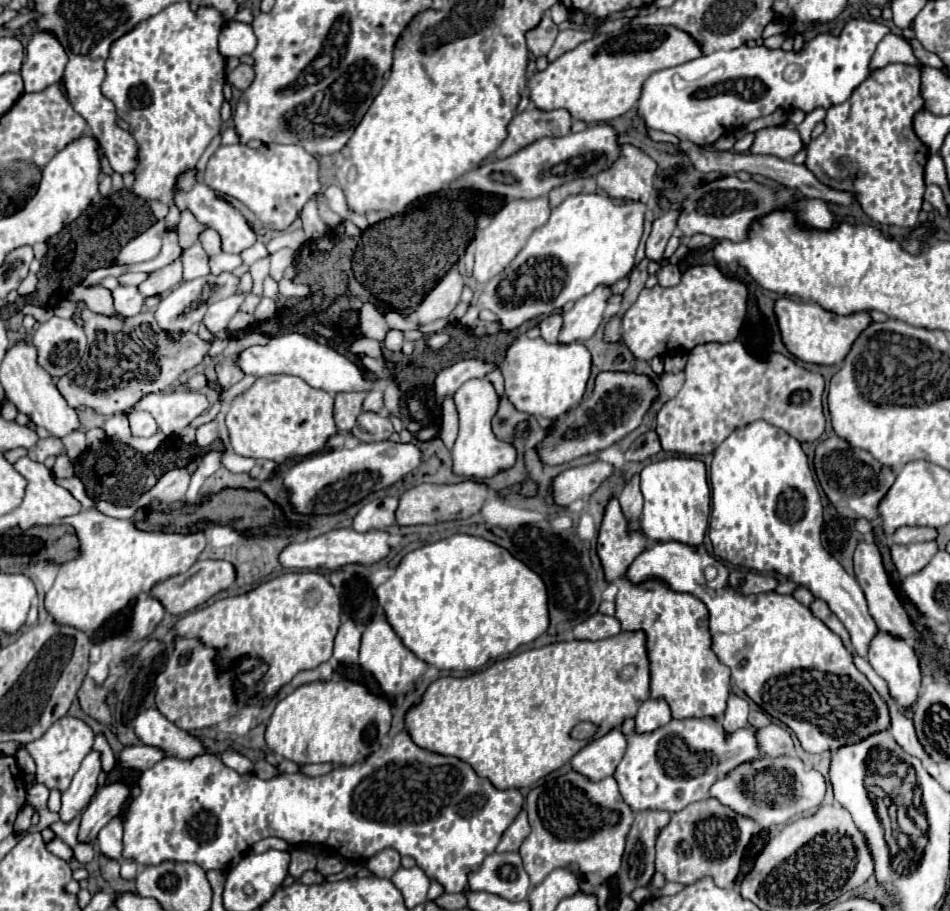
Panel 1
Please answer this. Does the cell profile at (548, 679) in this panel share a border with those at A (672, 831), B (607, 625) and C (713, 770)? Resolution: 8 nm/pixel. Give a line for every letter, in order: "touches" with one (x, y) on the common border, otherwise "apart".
A: apart
B: touches (596, 640)
C: touches (624, 719)

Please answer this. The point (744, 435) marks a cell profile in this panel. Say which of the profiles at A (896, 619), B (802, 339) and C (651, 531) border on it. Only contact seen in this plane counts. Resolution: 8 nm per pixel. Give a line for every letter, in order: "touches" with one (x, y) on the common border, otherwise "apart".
A: touches (866, 602)
B: apart
C: touches (710, 503)

